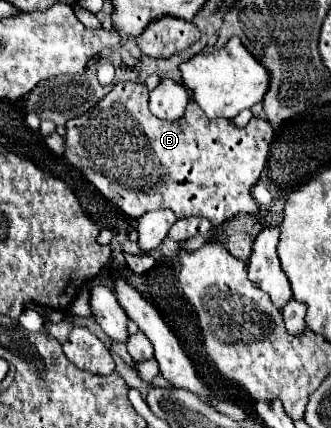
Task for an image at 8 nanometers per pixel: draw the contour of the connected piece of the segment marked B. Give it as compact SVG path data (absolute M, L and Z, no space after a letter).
M116 82L114 88L98 102L96 108L90 108L86 114L82 114L82 116L72 118L72 120L66 122L66 136L64 136L66 152L64 152L64 156L72 164L72 168L76 168L90 184L94 184L94 188L106 200L110 200L112 204L116 204L130 218L140 218L142 214L146 214L150 210L170 208L178 218L202 216L202 218L208 218L214 226L220 226L222 222L232 220L236 214L258 214L260 212L260 208L258 208L256 200L252 198L250 190L252 190L254 182L260 178L260 172L264 170L264 164L266 164L266 158L268 158L268 150L270 150L272 138L274 138L274 128L272 128L272 124L266 118L252 118L246 124L246 128L238 128L232 120L226 120L226 118L216 118L216 120L206 118L206 114L200 110L200 106L196 106L194 98L188 100L188 106L186 106L186 112L184 112L182 118L178 118L178 120L160 120L160 118L156 118L148 110L148 88L146 88L146 84L140 84L140 82Z

